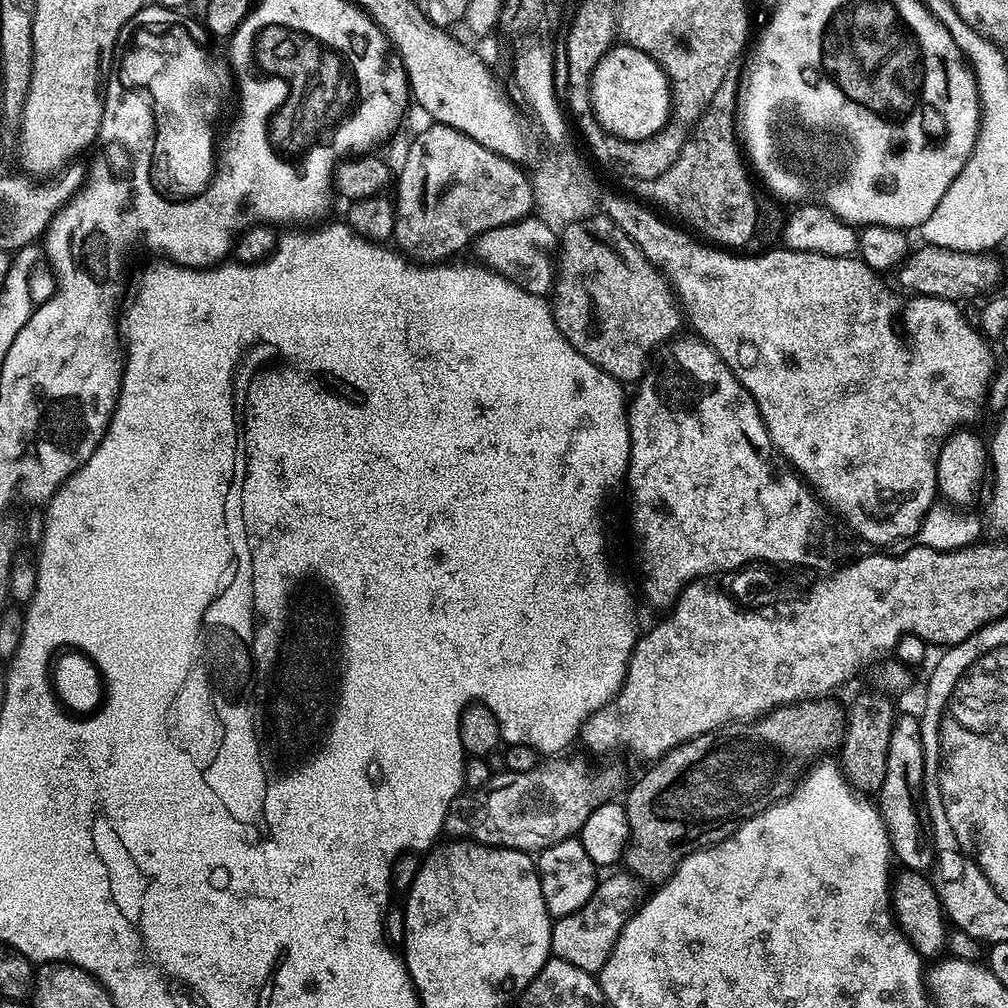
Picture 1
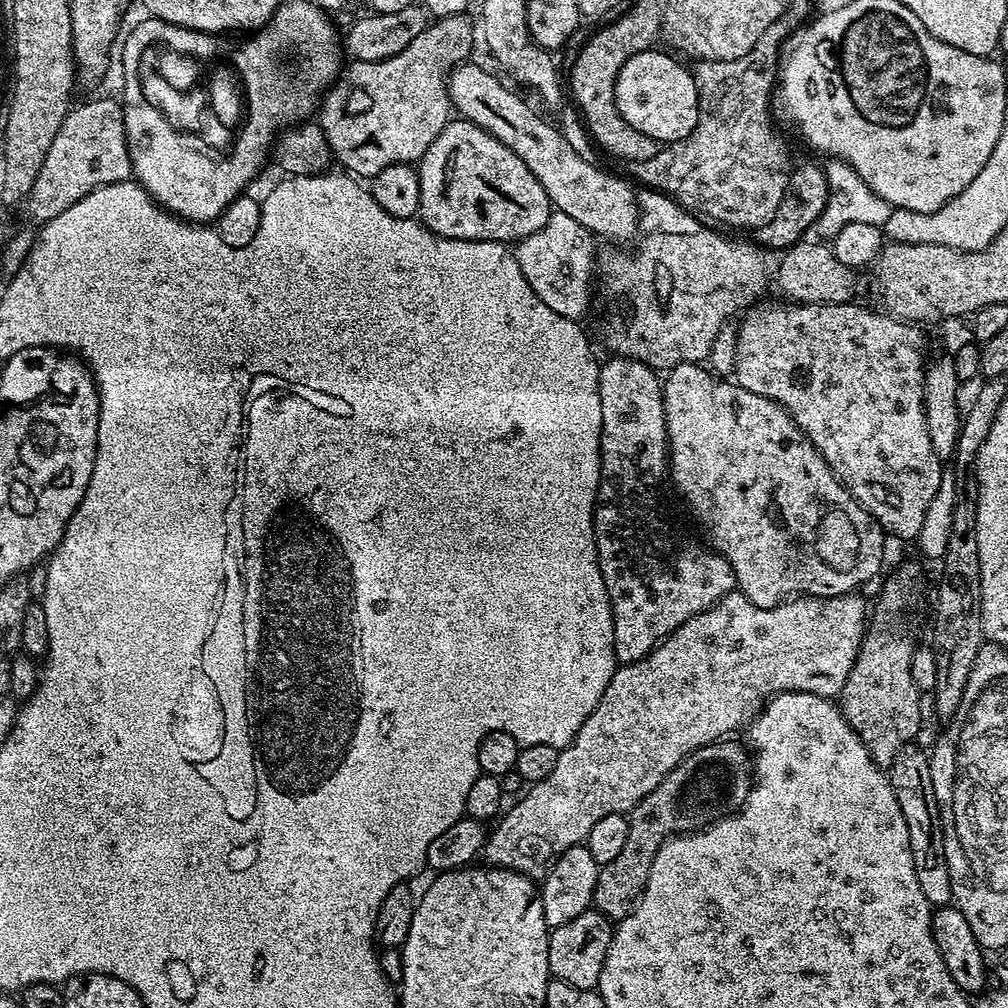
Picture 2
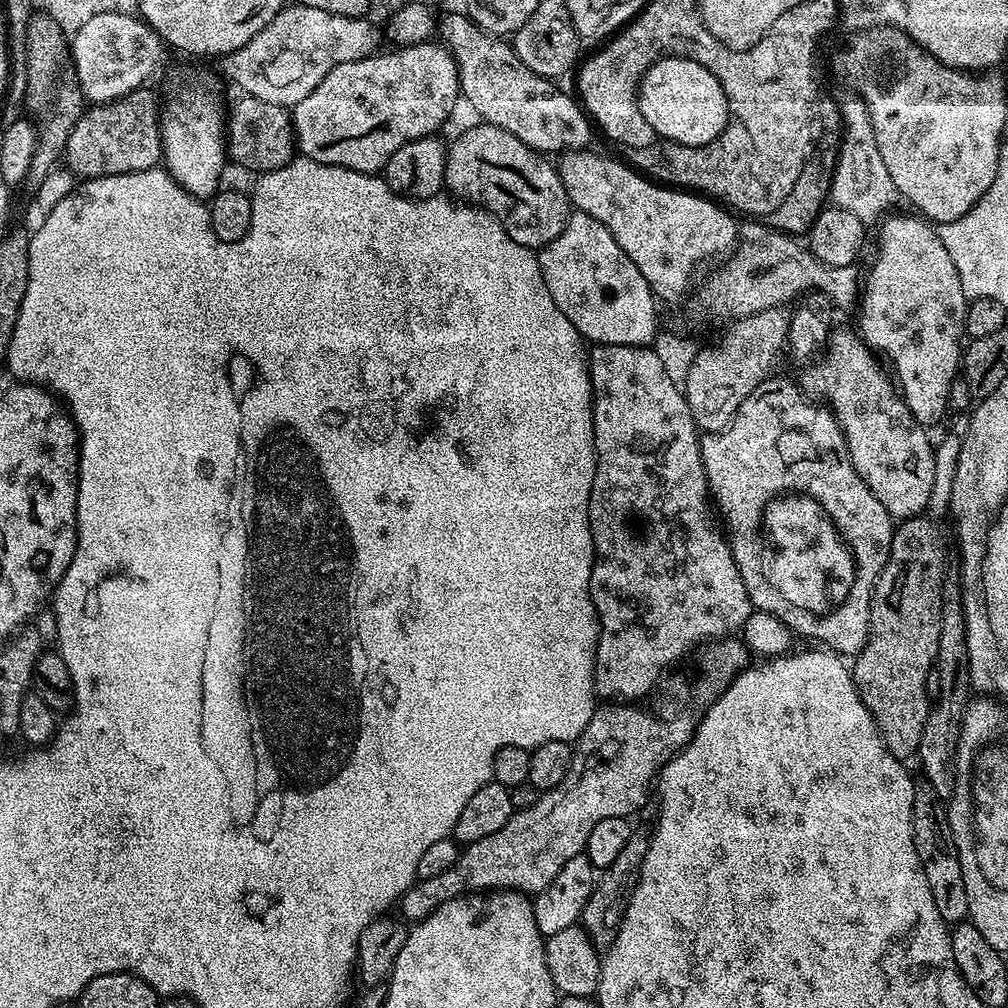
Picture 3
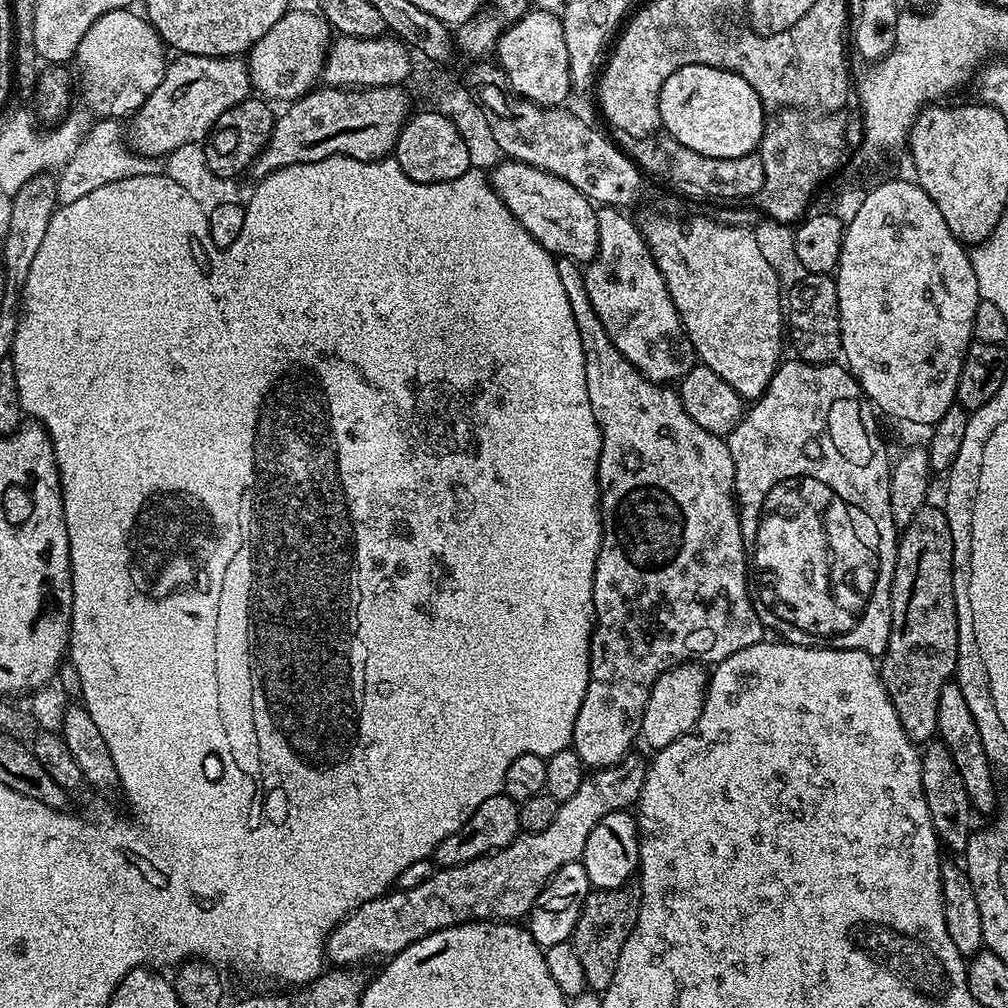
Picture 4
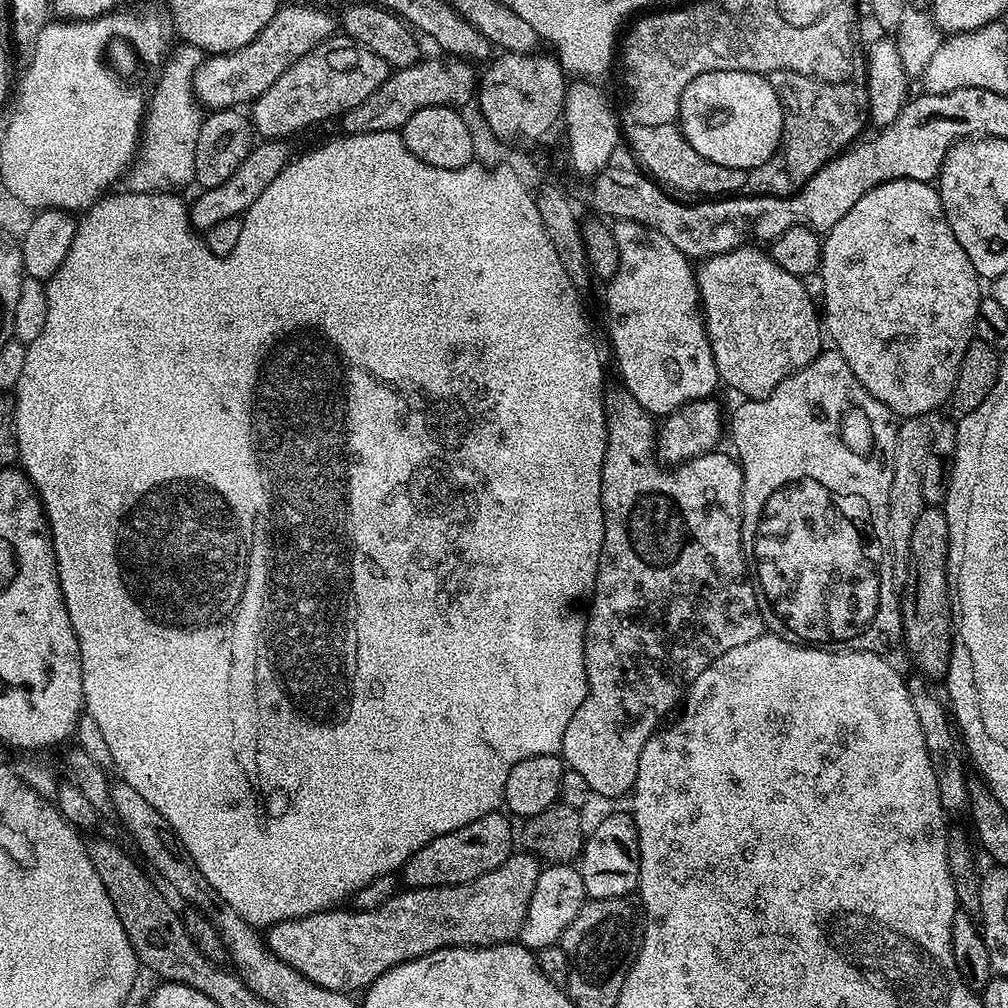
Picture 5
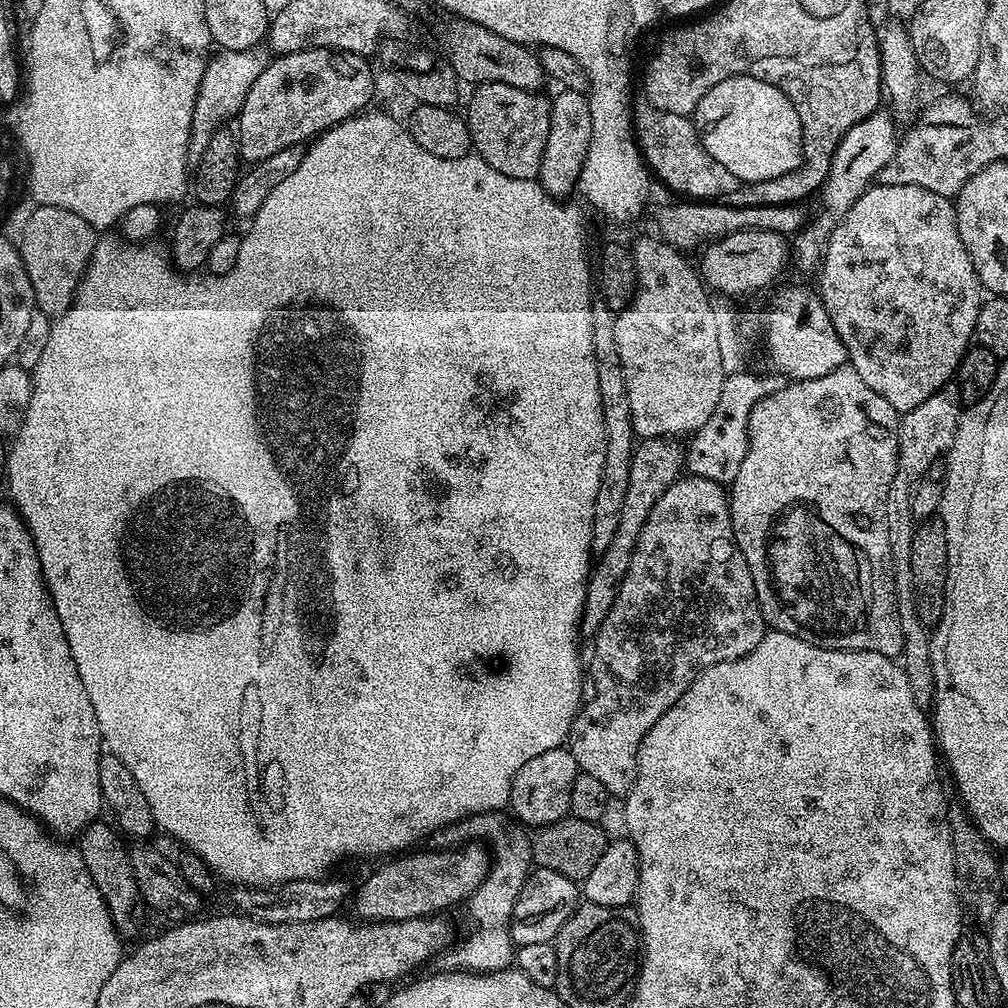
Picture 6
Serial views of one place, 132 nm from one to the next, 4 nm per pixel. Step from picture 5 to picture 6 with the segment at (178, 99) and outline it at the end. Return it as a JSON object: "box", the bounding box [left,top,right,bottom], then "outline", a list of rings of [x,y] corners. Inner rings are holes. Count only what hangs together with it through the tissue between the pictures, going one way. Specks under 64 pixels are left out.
{"box":[188,46,269,162],"outline":[[[257,46],[246,50],[220,50],[208,60],[197,92],[196,108],[193,110],[192,132],[188,146],[189,161],[196,162],[202,158],[211,136],[223,123],[221,121],[227,116],[235,117],[239,113],[246,94],[250,94],[250,86],[254,86],[258,74],[266,70],[269,59],[269,49]]]}

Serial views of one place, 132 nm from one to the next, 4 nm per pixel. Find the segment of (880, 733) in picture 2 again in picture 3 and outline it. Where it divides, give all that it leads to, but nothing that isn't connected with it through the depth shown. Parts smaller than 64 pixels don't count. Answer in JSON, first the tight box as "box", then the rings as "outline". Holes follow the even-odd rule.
{"box":[851,514,948,758],"outline":[[[921,514],[911,516],[908,520],[901,520],[895,525],[892,533],[892,545],[890,546],[890,554],[886,566],[882,570],[882,574],[878,578],[876,588],[872,592],[872,605],[870,606],[870,626],[868,627],[868,642],[856,657],[851,665],[852,680],[856,684],[858,694],[862,698],[862,702],[870,710],[870,714],[874,718],[874,722],[878,726],[878,730],[882,734],[882,738],[886,742],[888,749],[896,756],[907,758],[907,756],[915,757],[920,751],[920,743],[922,742],[922,730],[926,726],[926,718],[928,717],[928,709],[930,707],[930,697],[928,695],[928,675],[936,667],[936,655],[938,654],[939,635],[942,634],[942,612],[944,610],[944,589],[946,587],[946,579],[944,580],[944,571],[948,568],[948,544],[944,541],[944,536],[940,533],[940,528],[932,520],[927,520],[927,515]]]}

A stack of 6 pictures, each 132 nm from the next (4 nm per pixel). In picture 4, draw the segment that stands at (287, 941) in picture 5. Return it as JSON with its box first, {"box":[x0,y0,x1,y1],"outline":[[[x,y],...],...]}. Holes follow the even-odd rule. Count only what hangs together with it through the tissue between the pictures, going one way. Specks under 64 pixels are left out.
{"box":[327,754,646,966],"outline":[[[629,754],[620,763],[612,764],[608,768],[589,771],[584,777],[582,786],[578,786],[578,791],[570,798],[559,801],[554,822],[550,822],[546,830],[523,833],[517,836],[514,842],[510,842],[510,846],[499,848],[489,856],[474,858],[474,862],[433,871],[432,876],[426,878],[422,886],[414,886],[414,890],[396,888],[358,906],[328,936],[327,959],[336,966],[360,966],[365,963],[363,960],[368,960],[371,956],[394,957],[402,950],[406,950],[406,946],[455,924],[465,924],[471,920],[523,921],[553,874],[562,870],[566,862],[574,862],[583,857],[586,838],[590,838],[590,830],[594,830],[598,821],[606,818],[606,814],[631,809],[639,801],[640,792],[644,789],[646,760],[636,755]]]}

